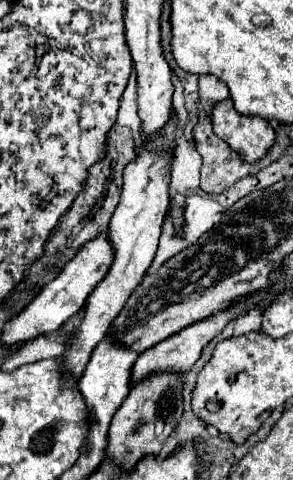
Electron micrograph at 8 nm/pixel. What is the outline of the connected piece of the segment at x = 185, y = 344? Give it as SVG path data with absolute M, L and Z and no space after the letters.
M232 305L228 311L216 313L216 315L208 317L208 319L202 319L202 321L186 327L184 331L180 331L180 333L164 339L156 347L150 347L148 351L140 353L138 359L136 359L136 363L132 365L132 381L130 383L136 385L136 383L140 383L140 379L144 379L144 375L154 375L156 371L180 371L180 375L188 373L190 367L200 359L200 353L206 347L206 343L210 343L226 327L226 323L230 319L234 319L234 317L236 317L236 305Z

